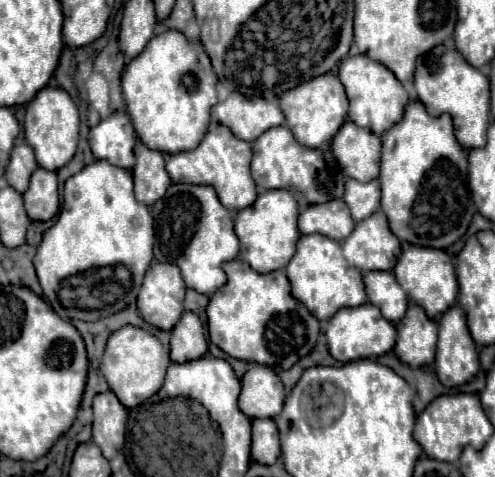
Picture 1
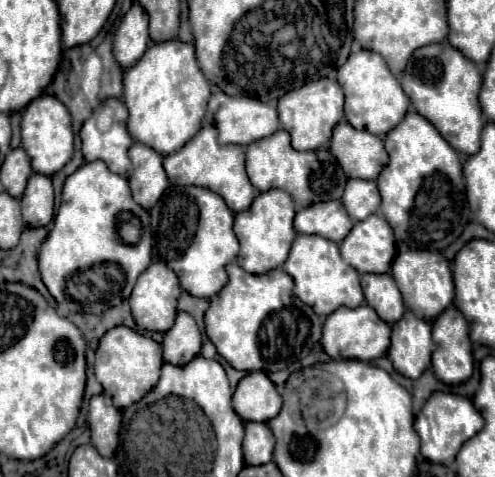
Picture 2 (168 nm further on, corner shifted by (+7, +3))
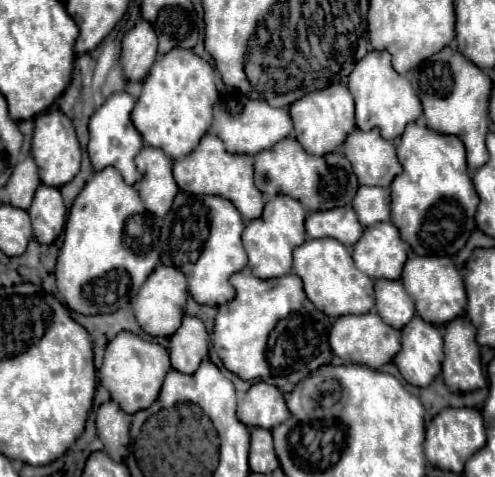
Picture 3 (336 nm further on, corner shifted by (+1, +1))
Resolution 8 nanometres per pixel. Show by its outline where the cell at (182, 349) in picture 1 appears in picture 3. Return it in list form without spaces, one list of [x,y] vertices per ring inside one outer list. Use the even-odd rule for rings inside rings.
[[[185,316],[181,328],[171,336],[171,366],[183,374],[193,374],[207,356],[209,334],[199,318]]]

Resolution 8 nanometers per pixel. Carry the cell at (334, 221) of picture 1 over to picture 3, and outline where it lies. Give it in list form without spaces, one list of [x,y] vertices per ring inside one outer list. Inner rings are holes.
[[[351,206],[313,212],[305,220],[305,228],[309,238],[335,238],[345,246],[353,246],[363,234],[363,226]]]

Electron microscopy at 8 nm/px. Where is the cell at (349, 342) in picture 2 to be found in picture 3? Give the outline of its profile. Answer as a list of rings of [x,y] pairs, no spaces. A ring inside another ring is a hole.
[[[377,312],[361,314],[361,316],[341,316],[335,320],[331,334],[329,334],[329,344],[333,352],[343,358],[345,362],[355,362],[355,364],[365,364],[369,368],[379,368],[395,358],[399,352],[399,330],[383,324],[379,320]]]

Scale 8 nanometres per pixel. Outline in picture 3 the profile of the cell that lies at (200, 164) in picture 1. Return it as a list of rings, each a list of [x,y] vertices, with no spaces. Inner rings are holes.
[[[205,134],[191,154],[187,154],[183,160],[175,160],[173,176],[179,188],[185,192],[213,194],[213,196],[223,196],[231,200],[235,208],[241,212],[245,222],[251,222],[263,214],[265,200],[253,182],[253,156],[229,154],[223,148],[223,142],[213,134]]]

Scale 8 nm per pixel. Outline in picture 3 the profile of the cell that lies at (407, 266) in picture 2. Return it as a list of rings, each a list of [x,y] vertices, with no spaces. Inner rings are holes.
[[[411,256],[407,260],[407,268],[403,268],[401,282],[407,294],[415,300],[417,314],[437,328],[443,328],[447,322],[455,320],[459,314],[465,312],[467,296],[463,278],[453,260],[447,256]]]

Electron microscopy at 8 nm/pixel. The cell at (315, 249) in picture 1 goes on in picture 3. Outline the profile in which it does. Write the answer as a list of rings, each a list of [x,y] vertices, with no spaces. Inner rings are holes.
[[[335,238],[305,240],[299,248],[295,248],[293,272],[301,276],[307,298],[331,318],[345,314],[367,314],[375,308],[373,280],[355,268],[351,252]]]

